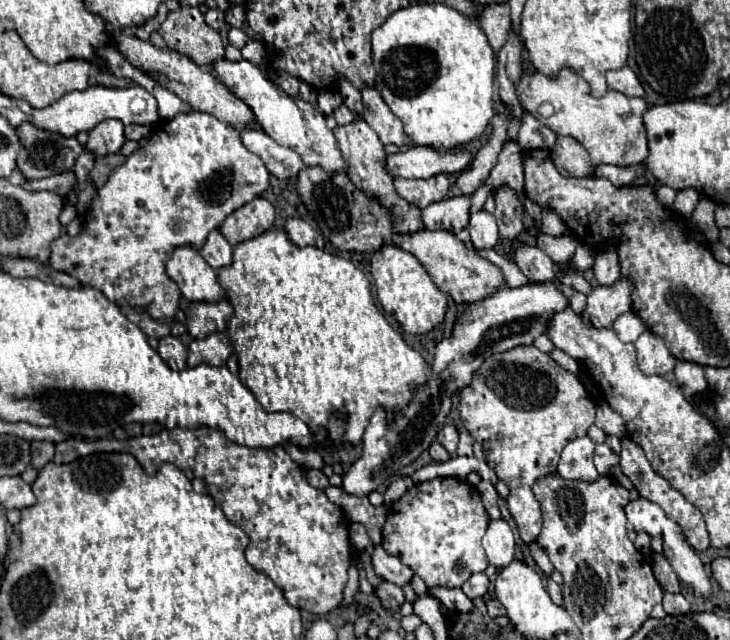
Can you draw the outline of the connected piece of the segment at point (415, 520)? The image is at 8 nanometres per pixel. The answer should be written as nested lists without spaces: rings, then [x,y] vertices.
[[[434,478],[414,484],[394,506],[382,528],[382,548],[400,558],[428,588],[460,588],[472,574],[484,572],[488,558],[480,544],[490,516],[474,486],[458,478]]]

